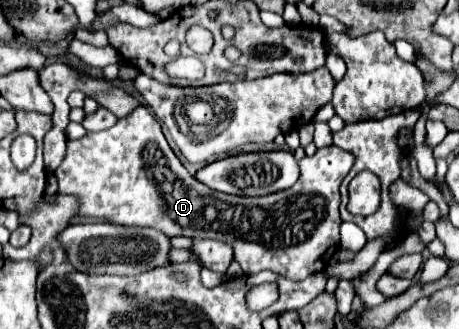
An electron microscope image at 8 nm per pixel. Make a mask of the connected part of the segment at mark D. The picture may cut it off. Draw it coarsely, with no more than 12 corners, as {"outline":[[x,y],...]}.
{"outline":[[136,107],[68,141],[80,217],[232,245],[292,281],[340,245],[352,153],[266,197],[196,181]]}

